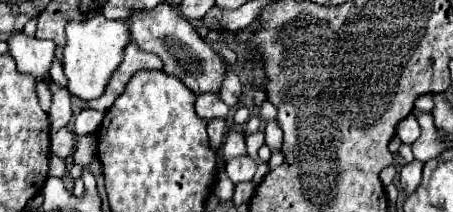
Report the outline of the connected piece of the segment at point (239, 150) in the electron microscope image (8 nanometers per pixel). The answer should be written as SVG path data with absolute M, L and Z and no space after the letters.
M231 130L223 148L221 148L221 156L223 160L231 160L233 156L241 156L241 154L247 154L247 148L245 148L245 138L241 132L237 130Z

